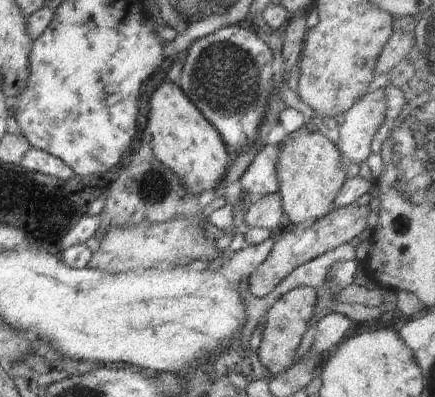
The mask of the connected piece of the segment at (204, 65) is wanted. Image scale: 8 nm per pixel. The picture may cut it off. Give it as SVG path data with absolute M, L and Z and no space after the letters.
M238 24L220 27L212 34L196 39L188 48L177 85L188 100L196 106L202 116L219 132L228 152L248 152L259 142L259 131L265 122L269 100L275 90L274 76L277 75L277 58L271 54L269 45L251 28Z

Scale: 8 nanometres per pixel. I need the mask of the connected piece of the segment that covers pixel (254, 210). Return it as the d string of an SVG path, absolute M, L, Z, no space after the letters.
M272 193L260 197L247 208L244 224L250 229L260 226L276 232L286 223L285 216L282 199L278 193Z

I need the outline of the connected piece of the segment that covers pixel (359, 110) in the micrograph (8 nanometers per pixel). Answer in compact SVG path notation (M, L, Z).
M384 88L362 95L345 113L344 122L338 127L338 146L345 164L360 164L372 154L371 144L378 129L385 123L386 95Z

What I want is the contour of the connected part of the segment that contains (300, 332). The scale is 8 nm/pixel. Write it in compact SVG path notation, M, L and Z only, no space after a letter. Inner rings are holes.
M296 287L284 293L267 311L264 316L267 321L263 330L263 338L257 350L262 366L268 370L268 375L264 380L268 381L277 377L294 363L300 340L309 328L308 321L316 312L316 308L317 292L310 287Z

